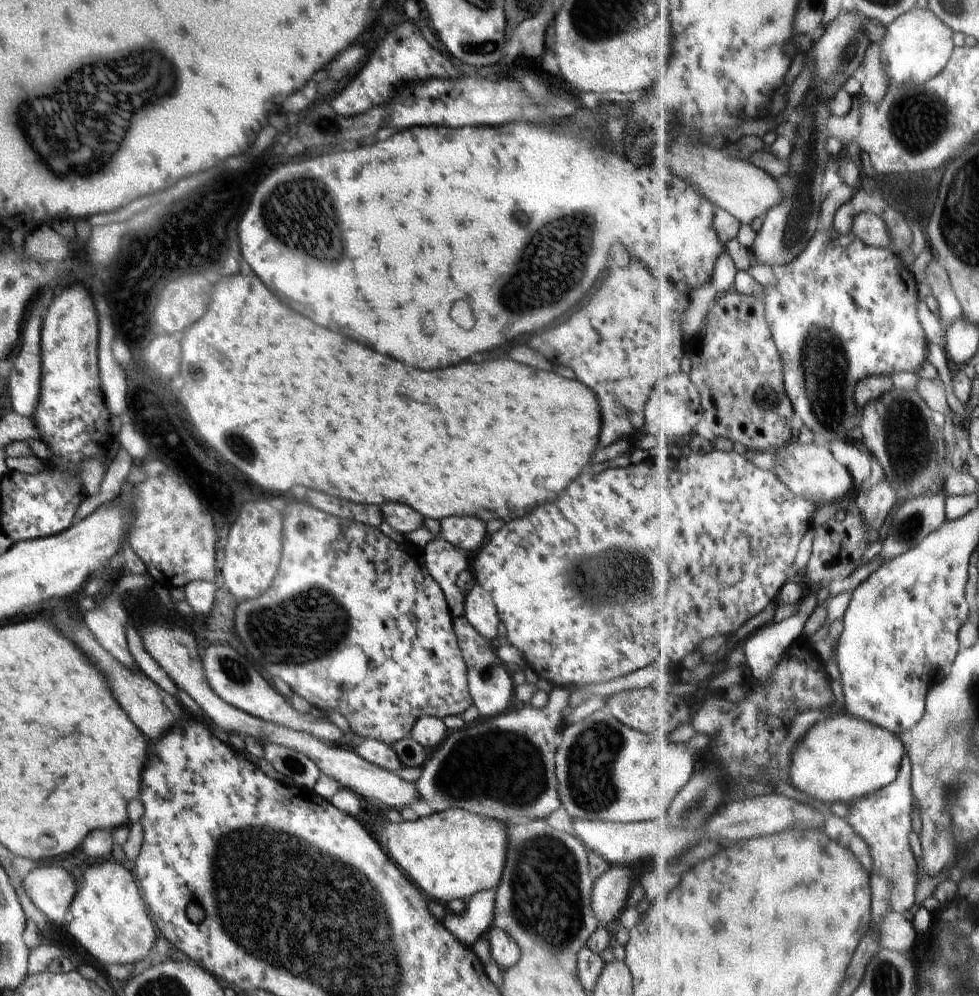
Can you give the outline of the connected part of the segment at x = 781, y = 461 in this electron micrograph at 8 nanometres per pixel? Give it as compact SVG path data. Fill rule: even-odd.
M794 440L784 449L778 450L776 454L778 460L774 471L782 482L785 482L795 495L812 499L815 503L821 503L822 506L846 498L848 492L855 486L850 469L836 460L836 456L828 447L814 442L800 446Z

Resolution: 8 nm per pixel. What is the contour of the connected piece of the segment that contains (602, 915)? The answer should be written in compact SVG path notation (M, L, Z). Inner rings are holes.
M613 865L593 882L591 907L594 916L602 926L618 920L621 912L628 906L629 896L634 893L630 887L630 869L636 868L637 876L644 865Z

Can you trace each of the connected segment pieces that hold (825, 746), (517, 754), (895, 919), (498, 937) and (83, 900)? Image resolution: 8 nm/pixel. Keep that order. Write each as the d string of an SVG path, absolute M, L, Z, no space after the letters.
M836 713L828 717L826 716L825 719L814 724L803 738L803 743L795 748L795 751L793 752L793 765L791 768L788 768L788 770L792 770L792 772L790 772L788 776L792 778L795 788L805 792L814 799L818 799L821 802L826 803L827 805L831 805L835 802L854 803L858 800L865 799L870 795L875 795L879 790L885 789L889 784L896 782L896 778L898 778L898 774L900 774L900 764L903 763L903 758L906 756L906 754L907 750L905 744L902 742L902 739L898 735L895 735L891 730L888 730L886 727L878 726L873 722L858 718L857 716L855 717L849 713L844 715Z
M554 686L543 707L525 705L520 710L496 715L476 726L449 732L438 748L428 754L420 777L414 782L419 801L434 813L461 808L505 823L545 820L545 816L562 808L557 791L555 754L559 742L558 730L565 725L562 710L570 704L570 693L568 688Z
M892 913L881 929L882 944L886 949L912 953L918 943L916 925L902 913Z
M490 926L486 931L486 938L493 962L502 970L516 966L521 957L521 950L518 943L508 933L498 927Z
M110 859L108 862L94 863L90 865L82 880L78 880L76 894L74 895L70 910L72 911L72 922L68 925L68 932L74 936L76 942L80 942L90 953L90 956L102 964L126 964L142 960L156 940L156 930L146 908L146 904L136 883L137 879L124 866Z

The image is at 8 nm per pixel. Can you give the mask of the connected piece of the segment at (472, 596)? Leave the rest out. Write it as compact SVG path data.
M476 584L465 596L464 617L486 640L499 639L500 617L489 592Z

